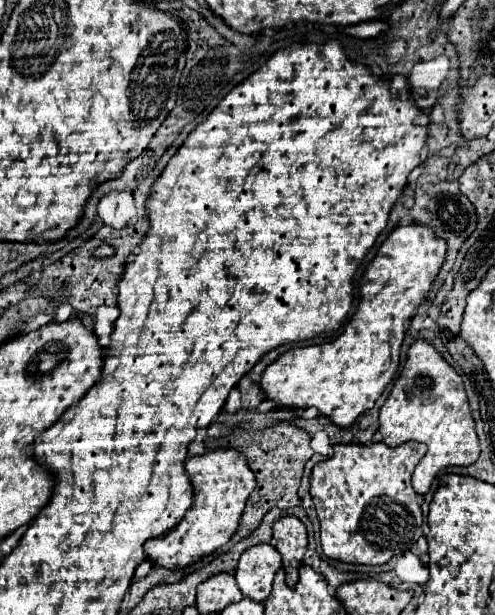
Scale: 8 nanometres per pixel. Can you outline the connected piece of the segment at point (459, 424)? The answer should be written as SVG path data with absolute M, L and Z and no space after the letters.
M425 340L411 344L407 362L379 410L379 432L387 446L397 446L409 440L427 444L427 454L413 472L413 488L417 494L429 490L437 472L449 466L469 466L479 458L475 420L467 404L463 380Z

